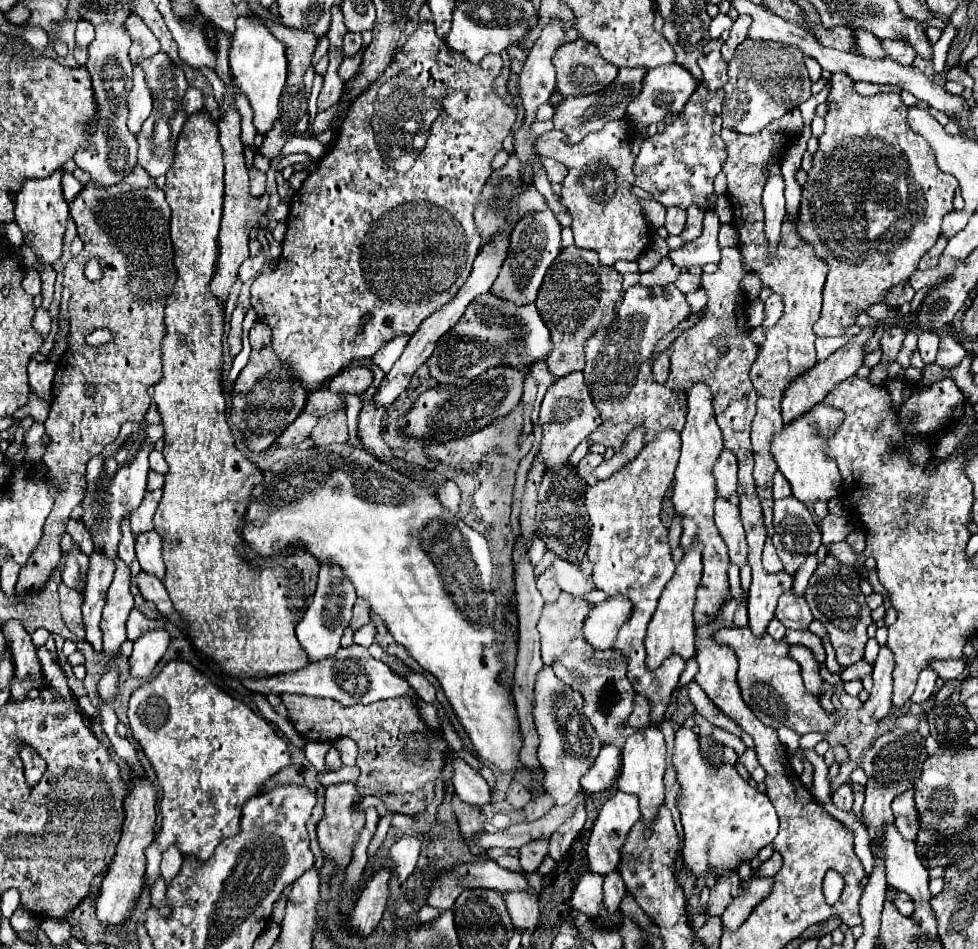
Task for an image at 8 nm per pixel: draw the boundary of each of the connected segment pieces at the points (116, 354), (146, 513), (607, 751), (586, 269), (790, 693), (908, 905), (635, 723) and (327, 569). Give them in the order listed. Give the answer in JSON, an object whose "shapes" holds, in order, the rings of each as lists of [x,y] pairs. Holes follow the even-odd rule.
{"shapes":[[[[139,164],[127,178],[123,178],[123,182],[109,186],[107,190],[85,184],[79,198],[69,204],[69,212],[85,246],[79,256],[65,264],[63,284],[71,288],[71,344],[57,362],[51,410],[45,420],[45,434],[49,434],[51,442],[43,456],[49,472],[55,474],[55,478],[63,476],[63,482],[69,484],[55,500],[43,528],[43,542],[39,542],[39,550],[35,550],[27,566],[21,568],[17,582],[19,598],[39,592],[63,558],[59,540],[67,532],[67,518],[71,510],[81,504],[87,488],[83,466],[87,466],[87,462],[99,454],[103,446],[119,436],[123,422],[143,422],[151,404],[147,390],[163,376],[163,310],[165,300],[171,296],[177,282],[173,244],[169,238],[171,208],[163,190],[157,188],[155,180]],[[95,256],[101,260],[103,278],[91,282],[85,276],[85,264]],[[99,328],[109,328],[115,338],[105,346],[89,346],[85,338]],[[87,384],[95,386],[93,398],[85,396]]],[[[161,490],[155,492],[147,492],[139,510],[135,510],[135,514],[131,516],[131,532],[133,536],[139,536],[143,532],[151,532],[153,526],[153,514],[157,510],[157,504],[161,500]]],[[[603,746],[599,756],[595,758],[593,766],[583,774],[581,786],[585,792],[601,792],[613,786],[613,780],[619,772],[621,766],[621,756],[619,756],[617,746]]],[[[573,244],[559,252],[555,262],[547,270],[539,296],[535,300],[543,322],[551,330],[551,340],[555,342],[551,362],[547,362],[553,376],[559,378],[567,376],[569,372],[583,370],[583,342],[595,332],[595,328],[609,326],[613,322],[615,304],[621,294],[621,282],[623,276],[615,268],[599,266],[597,254],[593,250],[583,250]]],[[[721,626],[715,630],[713,638],[737,654],[739,660],[739,672],[737,672],[737,682],[739,690],[743,696],[743,702],[753,710],[753,714],[771,728],[787,726],[795,730],[797,734],[807,734],[807,732],[829,732],[837,716],[825,714],[825,710],[819,704],[819,698],[811,698],[801,680],[801,666],[787,658],[787,648],[789,644],[783,640],[773,640],[769,634],[763,636],[753,636],[749,626],[745,628],[735,628],[735,626]]],[[[897,892],[895,906],[899,908],[899,912],[901,912],[903,916],[911,916],[911,914],[915,912],[915,902],[913,902],[907,894],[903,894],[903,892]]],[[[635,694],[635,698],[633,698],[633,712],[629,714],[629,718],[627,718],[627,722],[625,722],[625,728],[629,726],[629,728],[643,728],[643,726],[647,726],[647,722],[649,722],[649,702],[647,702],[647,698],[643,698],[643,696],[639,696],[639,694]]],[[[321,562],[319,582],[317,582],[317,592],[315,592],[313,604],[305,612],[303,620],[297,624],[297,638],[313,662],[319,658],[333,656],[339,650],[339,640],[343,636],[343,630],[351,624],[351,616],[353,616],[351,610],[353,610],[355,598],[357,598],[355,586],[351,584],[351,580],[347,580],[341,566]]]]}

